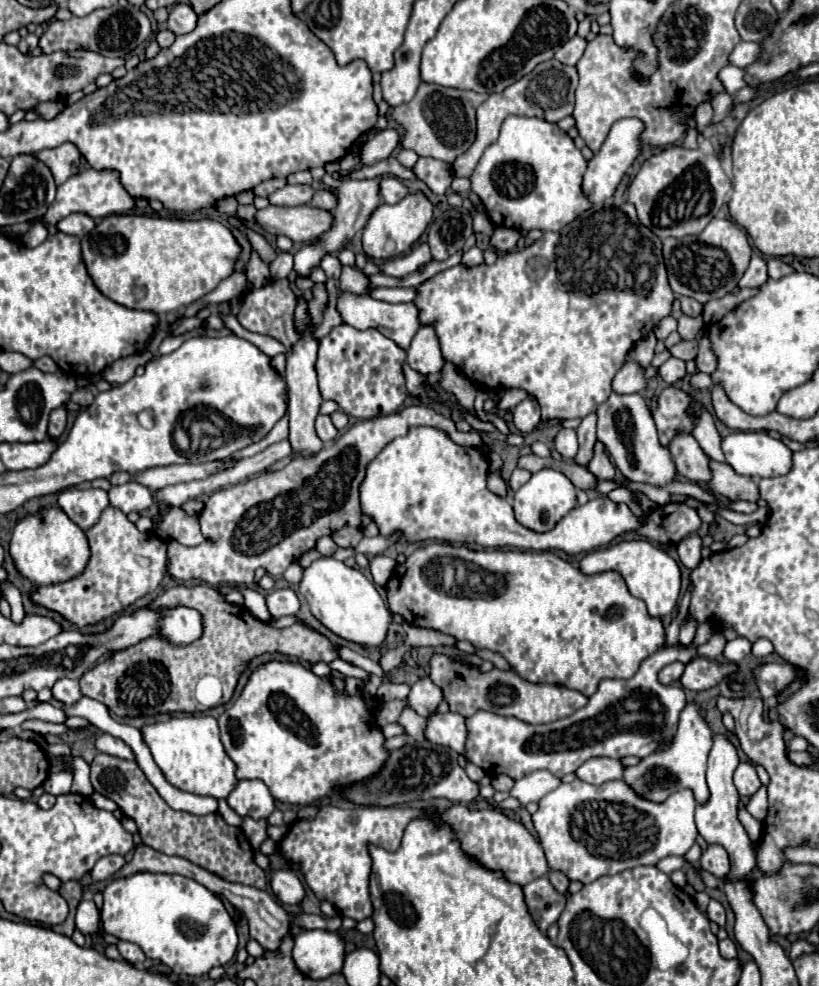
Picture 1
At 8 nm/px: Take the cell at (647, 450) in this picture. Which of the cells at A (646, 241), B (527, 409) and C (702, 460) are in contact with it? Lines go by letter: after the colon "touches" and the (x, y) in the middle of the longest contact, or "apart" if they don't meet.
A: touches (604, 400)
B: apart
C: touches (672, 459)

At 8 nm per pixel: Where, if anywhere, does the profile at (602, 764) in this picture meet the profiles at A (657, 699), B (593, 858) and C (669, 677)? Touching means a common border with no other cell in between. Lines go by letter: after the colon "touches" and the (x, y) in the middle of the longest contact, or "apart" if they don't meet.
A: touches (595, 757)
B: touches (593, 783)
C: apart

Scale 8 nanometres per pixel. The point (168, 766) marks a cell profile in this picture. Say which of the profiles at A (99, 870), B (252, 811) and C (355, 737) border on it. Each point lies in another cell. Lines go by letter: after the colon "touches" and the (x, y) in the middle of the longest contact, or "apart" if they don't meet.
A: apart
B: touches (232, 789)
C: touches (225, 750)

